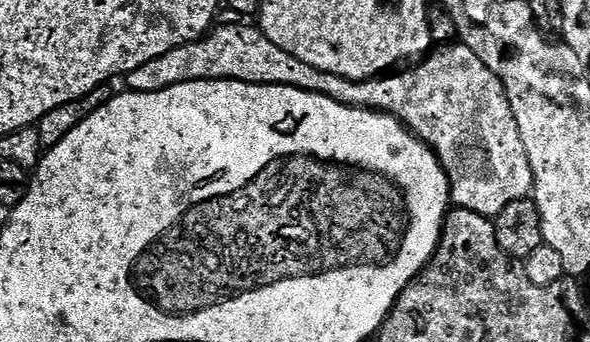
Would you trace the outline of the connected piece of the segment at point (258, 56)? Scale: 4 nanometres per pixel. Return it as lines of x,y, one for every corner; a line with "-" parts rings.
232,22
236,23
228,23
225,27
213,26
212,30
201,39
195,39
186,45
178,45
170,49
170,53
162,53
162,57
154,57
154,61
146,61
146,65
123,76
123,86
130,91
150,93
190,81
233,79
258,85
286,85
303,91
316,91
320,95
329,95
342,105
369,107
372,111
384,111
387,115
395,115
417,139
421,139
431,151
436,152
438,161
448,178
448,193
455,206
470,209
479,215
495,217
512,201
527,199
532,195
530,157
526,157
526,145
522,145
522,137
518,133
518,121
514,121
514,109
510,109
506,89
502,81
498,81
498,77
490,73
490,69
486,69
486,65
482,65
482,61
478,61
476,54
462,41
437,46
423,61
407,69
385,74
383,77
347,79
338,77
334,73
324,73
322,69
314,69
314,65
306,65
306,61
298,61
294,53
286,53
286,49
278,49
278,45
270,41
270,37
261,33
259,26
243,27
240,24
243,22

